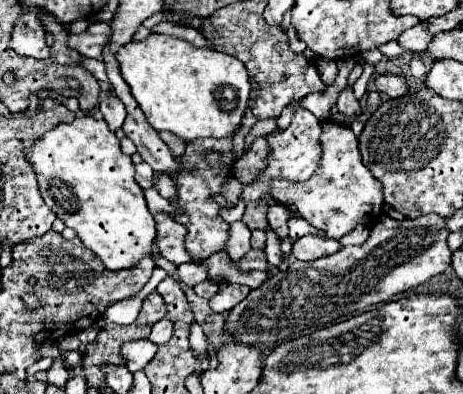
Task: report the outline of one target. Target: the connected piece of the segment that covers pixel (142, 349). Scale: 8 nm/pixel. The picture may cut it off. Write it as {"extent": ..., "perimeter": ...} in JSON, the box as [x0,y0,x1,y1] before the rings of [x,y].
{"extent":[121,340,157,372],"perimeter":[[[135,340],[121,346],[121,358],[125,360],[129,372],[143,370],[145,364],[153,360],[155,352],[157,352],[157,344],[153,344],[151,340]]]}

